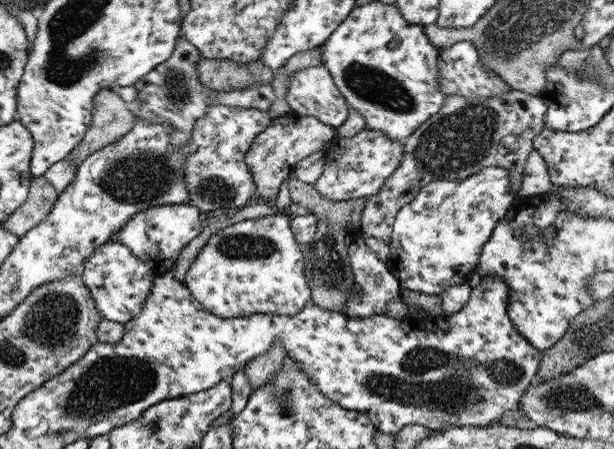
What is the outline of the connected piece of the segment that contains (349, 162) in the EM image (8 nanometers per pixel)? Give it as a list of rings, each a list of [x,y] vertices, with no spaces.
[[[365,128],[354,138],[336,138],[324,154],[321,176],[314,182],[314,188],[324,198],[333,201],[369,198],[381,191],[393,171],[402,162],[402,143],[387,139],[380,131]]]

